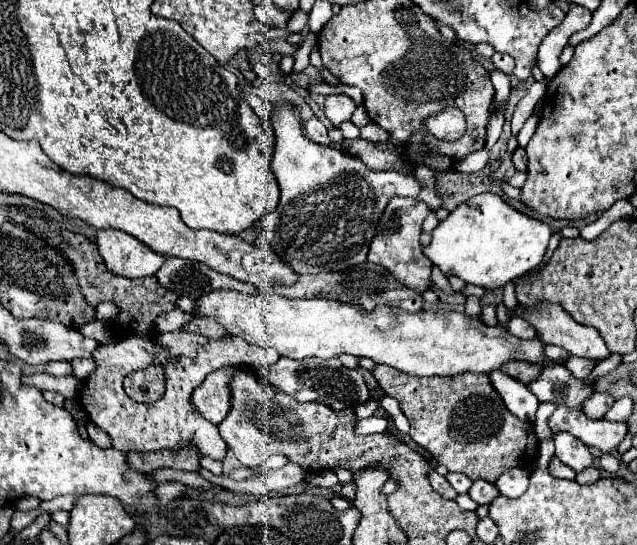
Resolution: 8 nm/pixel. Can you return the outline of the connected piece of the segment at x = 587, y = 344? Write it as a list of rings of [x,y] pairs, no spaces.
[[[540,304],[538,310],[518,306],[518,308],[514,310],[514,314],[516,314],[516,316],[526,314],[524,318],[538,330],[538,336],[540,336],[540,340],[542,340],[544,344],[556,344],[556,346],[568,350],[572,356],[580,356],[580,358],[586,358],[586,360],[600,362],[600,360],[606,360],[606,358],[612,354],[612,352],[608,350],[608,346],[604,344],[604,340],[600,338],[600,334],[598,334],[596,328],[578,324],[570,314],[566,314],[562,308],[558,308],[558,304]]]

